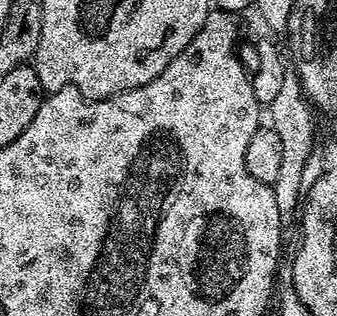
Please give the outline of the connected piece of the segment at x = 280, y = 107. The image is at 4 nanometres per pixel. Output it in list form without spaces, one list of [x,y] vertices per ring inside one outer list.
[[[287,71],[284,82],[280,85],[280,91],[268,105],[268,112],[270,112],[269,127],[274,128],[276,134],[280,134],[280,171],[276,174],[276,182],[272,187],[276,194],[276,207],[280,210],[280,218],[284,222],[290,222],[293,216],[295,219],[299,211],[300,201],[304,196],[302,179],[306,176],[306,163],[314,152],[313,114],[315,113],[306,99],[306,92],[302,89],[301,82],[298,81],[297,72]]]

